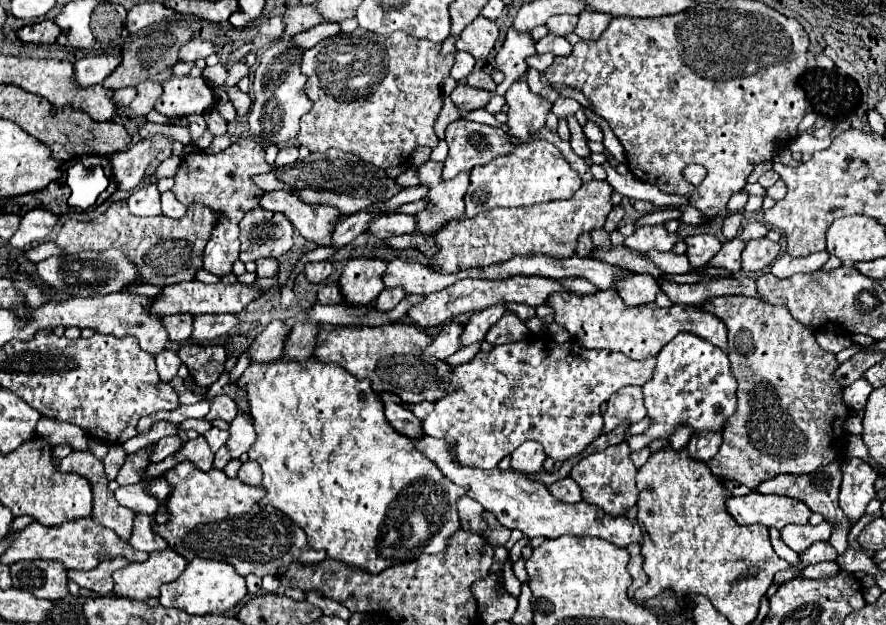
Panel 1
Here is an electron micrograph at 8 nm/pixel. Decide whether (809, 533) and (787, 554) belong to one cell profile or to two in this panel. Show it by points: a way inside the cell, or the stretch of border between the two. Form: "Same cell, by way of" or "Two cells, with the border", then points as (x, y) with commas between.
Two cells, with the border (780, 531), (781, 540), (791, 550), (799, 553)

